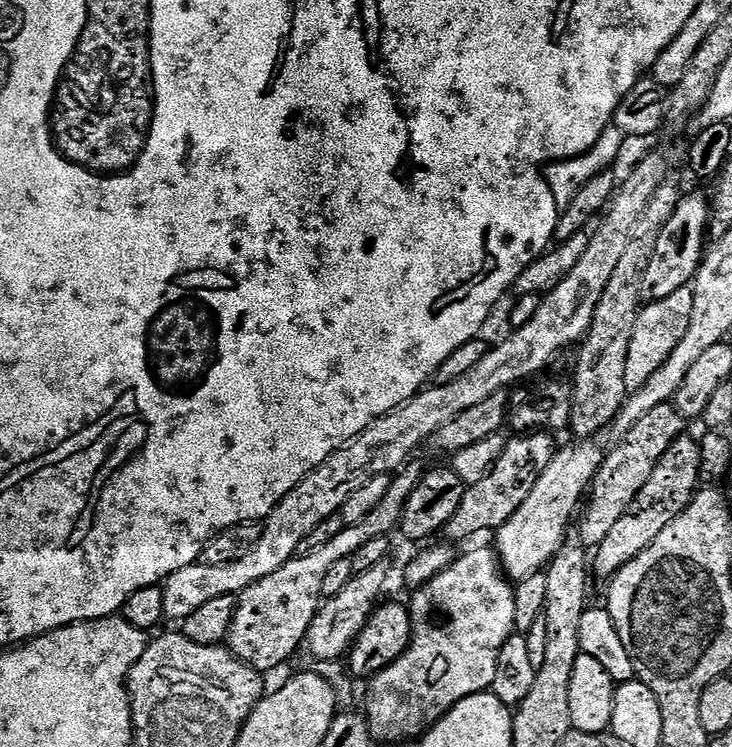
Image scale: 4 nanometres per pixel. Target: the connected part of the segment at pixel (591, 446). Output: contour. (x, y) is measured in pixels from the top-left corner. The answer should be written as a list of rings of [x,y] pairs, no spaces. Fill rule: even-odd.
[[[580,438],[572,442],[576,444],[568,444],[565,448],[563,445],[557,450],[550,466],[546,466],[546,471],[542,473],[542,478],[538,478],[534,490],[530,490],[530,498],[526,498],[526,502],[514,510],[512,517],[496,529],[494,551],[500,558],[503,575],[509,581],[519,582],[530,578],[530,574],[545,571],[565,544],[568,523],[572,515],[573,520],[577,515],[606,455],[606,448],[598,441],[596,438]]]

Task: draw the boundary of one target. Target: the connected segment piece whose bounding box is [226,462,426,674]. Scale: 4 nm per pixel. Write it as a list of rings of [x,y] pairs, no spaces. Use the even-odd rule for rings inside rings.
[[[416,463],[405,464],[391,477],[385,497],[366,514],[364,520],[345,526],[335,538],[330,538],[330,542],[318,546],[318,550],[293,556],[286,562],[286,566],[274,570],[274,574],[254,582],[254,586],[240,593],[226,644],[243,664],[249,664],[261,674],[268,674],[271,668],[286,663],[302,648],[307,641],[310,626],[320,611],[322,582],[334,562],[344,557],[351,558],[362,546],[366,546],[366,542],[370,542],[370,538],[388,536],[399,529],[402,510],[426,471],[425,465]]]

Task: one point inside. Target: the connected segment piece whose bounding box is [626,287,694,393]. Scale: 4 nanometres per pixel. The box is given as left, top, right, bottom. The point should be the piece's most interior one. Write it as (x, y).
(661, 324)

